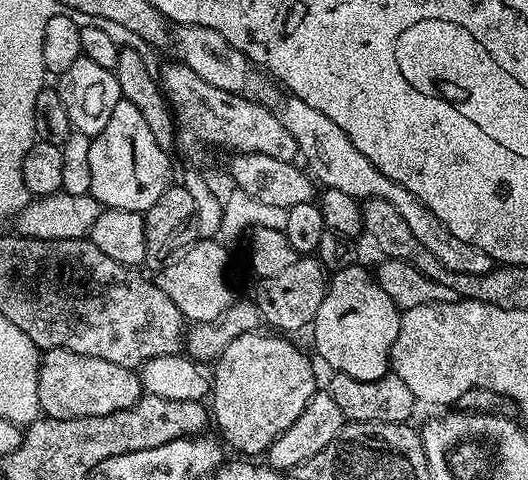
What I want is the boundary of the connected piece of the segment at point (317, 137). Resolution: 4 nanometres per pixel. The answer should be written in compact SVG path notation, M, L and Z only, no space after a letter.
M180 25L174 31L174 47L179 62L185 63L206 85L214 85L214 89L229 91L235 95L241 95L244 99L251 99L253 103L260 103L270 111L275 111L277 117L282 121L282 125L295 139L299 156L305 159L305 166L311 178L323 188L339 189L342 193L347 193L363 201L365 199L384 200L393 205L399 216L405 221L422 245L439 264L451 272L462 277L470 275L485 275L493 269L494 261L488 254L483 253L476 246L470 245L466 241L459 240L450 233L434 214L420 201L414 193L406 189L405 186L398 185L382 173L369 158L363 157L358 149L354 148L354 143L343 133L336 122L326 117L324 113L319 113L318 109L313 109L306 105L298 96L289 94L288 100L283 103L280 100L281 88L267 74L261 73L256 64L250 62L238 49L231 47L218 33L209 27L190 27Z

